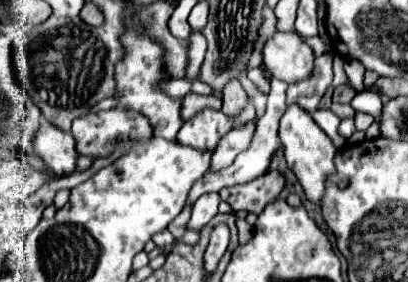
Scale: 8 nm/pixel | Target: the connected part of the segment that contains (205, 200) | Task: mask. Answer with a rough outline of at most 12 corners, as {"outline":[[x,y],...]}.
{"outline":[[219,193],[197,199],[187,229],[201,231],[215,215]]}

